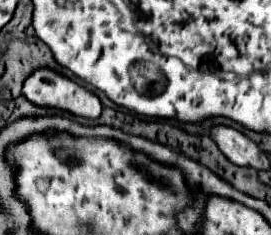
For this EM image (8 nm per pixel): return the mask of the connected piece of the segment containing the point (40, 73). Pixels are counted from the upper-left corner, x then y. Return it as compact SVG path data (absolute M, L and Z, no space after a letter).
M51 67L35 69L23 81L23 95L41 107L63 109L91 119L101 115L101 101L93 91Z

